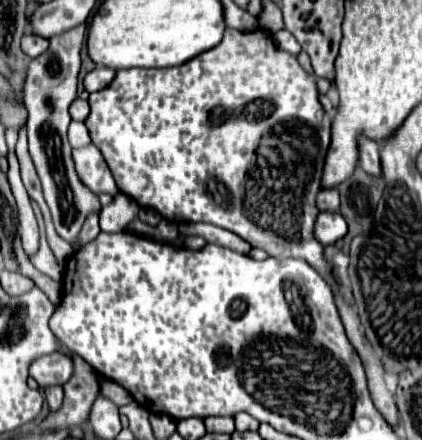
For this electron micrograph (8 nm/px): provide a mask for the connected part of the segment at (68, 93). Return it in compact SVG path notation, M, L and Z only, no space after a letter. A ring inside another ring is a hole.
M86 22L66 30L62 34L56 34L54 38L48 38L48 42L50 42L48 50L44 54L40 54L38 58L30 60L26 86L24 86L24 102L28 108L30 156L36 166L36 172L40 176L44 200L50 208L54 228L70 244L76 242L86 216L92 212L100 212L98 194L94 194L92 190L82 186L82 180L78 178L78 174L74 170L74 162L70 156L70 144L68 144L68 136L66 136L66 130L70 124L68 106L76 98L80 50L82 50L84 38L86 38Z

